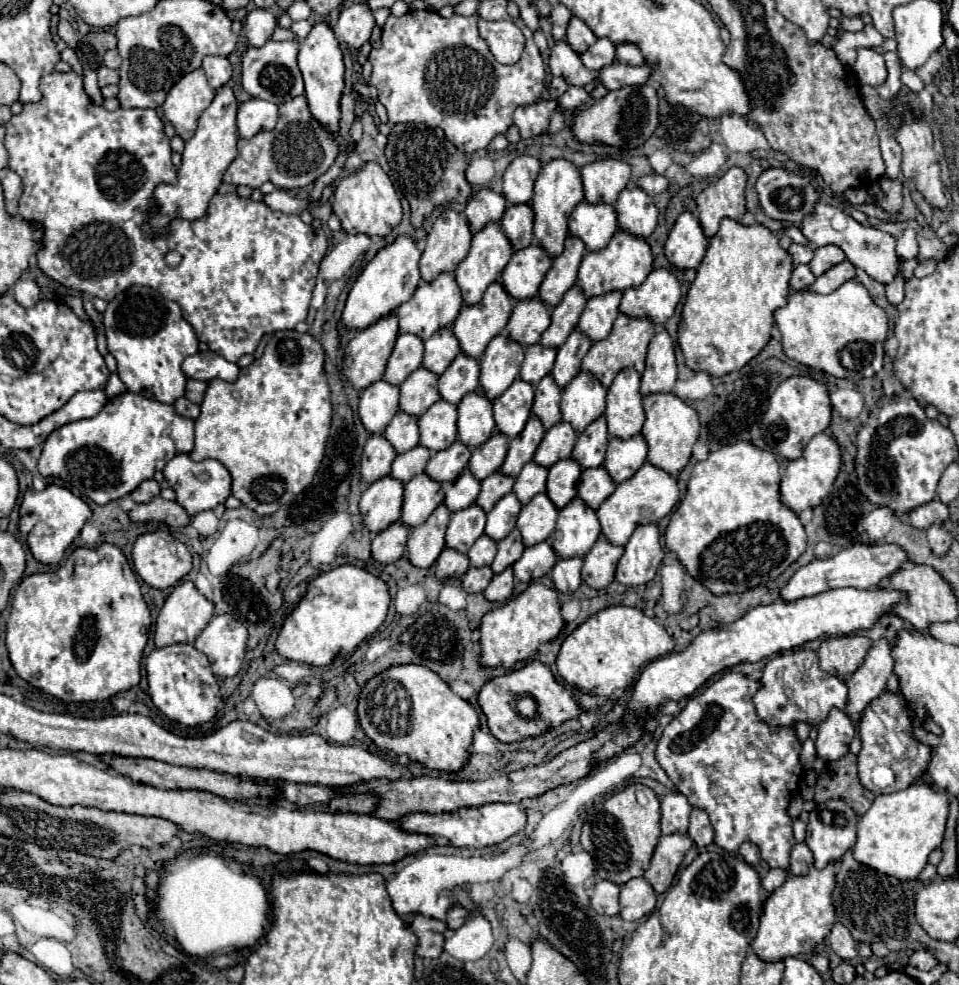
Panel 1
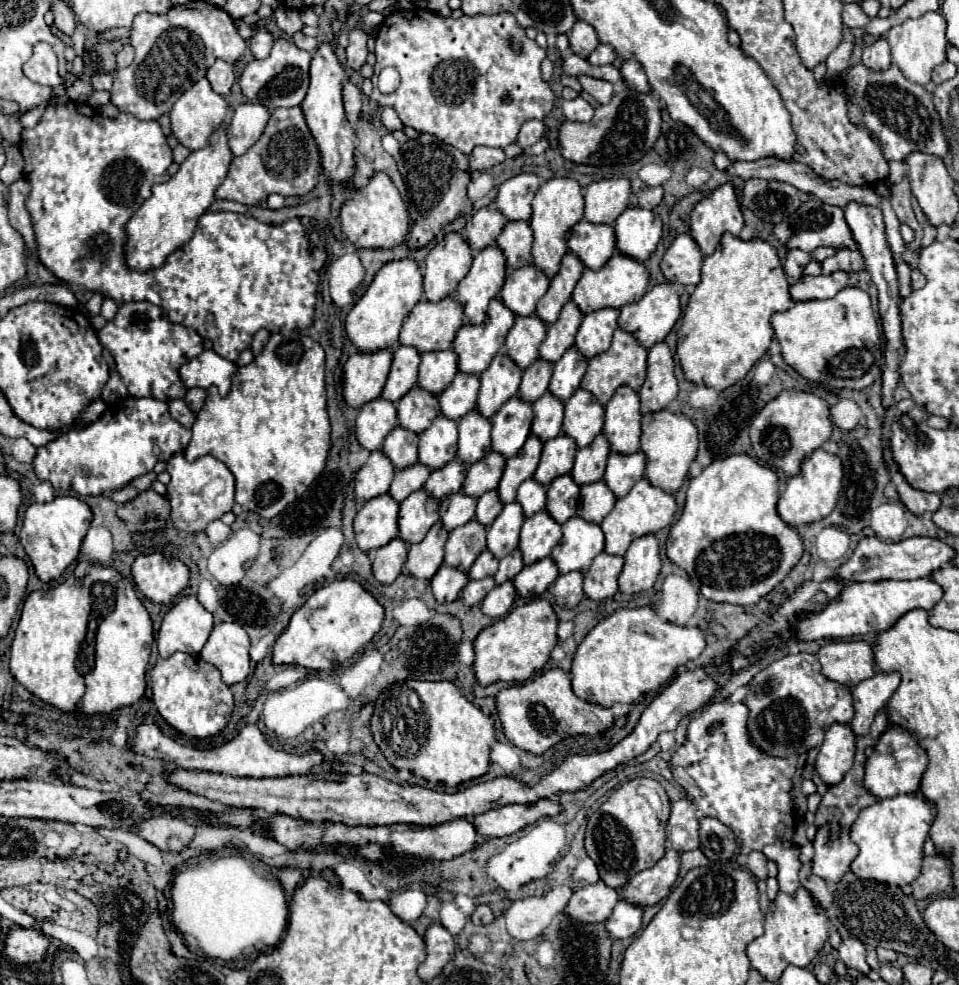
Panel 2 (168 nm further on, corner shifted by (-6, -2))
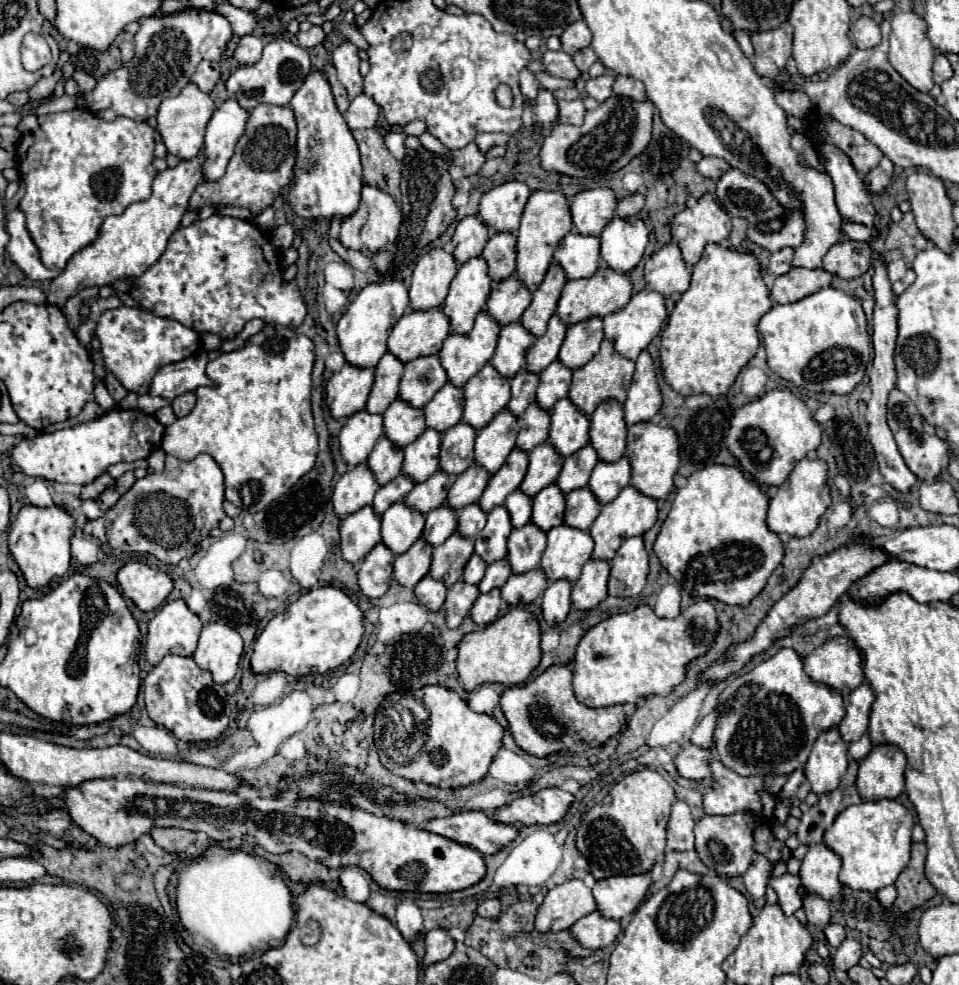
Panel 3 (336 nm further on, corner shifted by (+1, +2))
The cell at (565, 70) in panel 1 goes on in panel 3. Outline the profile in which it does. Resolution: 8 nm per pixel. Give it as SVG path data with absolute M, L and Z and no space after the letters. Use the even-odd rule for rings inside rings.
M600 75L596 79L588 79L584 85L584 91L590 97L594 97L598 103L602 103L612 95L612 83L614 83L612 75Z

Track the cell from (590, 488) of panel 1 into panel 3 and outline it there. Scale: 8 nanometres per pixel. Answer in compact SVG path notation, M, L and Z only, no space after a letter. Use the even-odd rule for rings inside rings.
M574 489L566 495L566 511L564 511L564 523L582 531L588 531L592 521L598 517L602 505L594 497L594 493L584 489Z

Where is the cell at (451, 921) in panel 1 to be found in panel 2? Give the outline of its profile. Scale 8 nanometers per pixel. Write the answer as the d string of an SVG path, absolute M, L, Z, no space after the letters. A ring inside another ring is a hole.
M477 905L475 913L473 913L473 917L471 917L471 921L473 921L475 925L489 925L493 919L495 919L495 915L493 915L493 911L491 911L489 905Z

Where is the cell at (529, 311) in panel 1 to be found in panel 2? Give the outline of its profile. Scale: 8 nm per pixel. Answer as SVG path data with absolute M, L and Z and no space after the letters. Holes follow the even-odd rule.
M535 315L515 319L515 325L507 333L505 347L519 369L527 369L539 357L539 345L545 339L545 331L545 323Z

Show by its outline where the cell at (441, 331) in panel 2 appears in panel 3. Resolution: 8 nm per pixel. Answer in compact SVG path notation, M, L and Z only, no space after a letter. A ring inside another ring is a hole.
M440 307L406 313L388 337L388 351L404 363L420 355L434 355L450 335L450 319Z

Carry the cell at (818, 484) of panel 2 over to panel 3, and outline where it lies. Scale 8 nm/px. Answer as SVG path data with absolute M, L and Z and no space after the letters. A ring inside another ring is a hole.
M802 459L796 463L788 479L778 487L774 499L770 499L768 509L768 527L778 535L806 537L810 535L824 511L830 507L830 487L828 487L828 465L822 459Z

